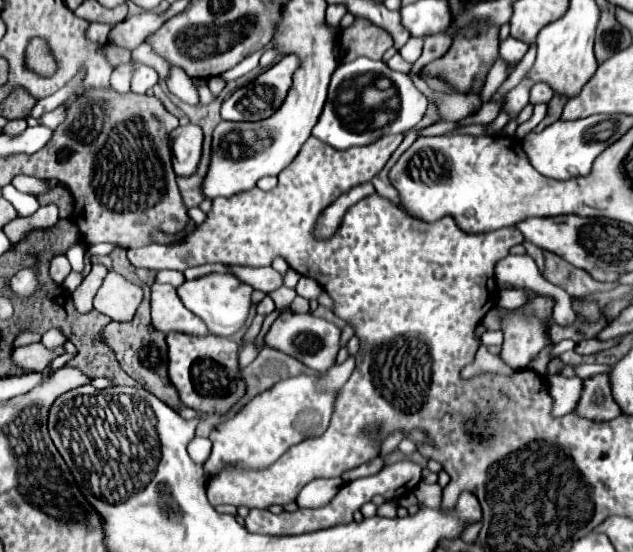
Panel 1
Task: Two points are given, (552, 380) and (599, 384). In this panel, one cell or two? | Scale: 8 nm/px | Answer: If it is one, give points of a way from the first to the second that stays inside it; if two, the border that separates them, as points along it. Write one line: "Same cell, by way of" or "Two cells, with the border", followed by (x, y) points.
Two cells, with the border (573, 412), (575, 410), (575, 407), (577, 406), (577, 403), (579, 402), (580, 394), (582, 394), (582, 380)

